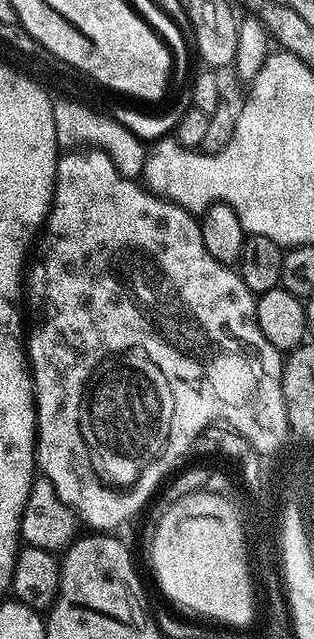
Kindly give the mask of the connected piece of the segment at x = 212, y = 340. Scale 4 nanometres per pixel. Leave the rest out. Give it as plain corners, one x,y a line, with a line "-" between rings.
95,147
70,149
59,158
54,200
50,203
50,212
46,215
44,230
36,247
42,252
34,264
29,264
24,275
24,311
28,316
24,354
28,360
34,398
34,459
41,478
52,485
56,497
65,507
70,508
85,526
86,523
90,526
87,528
108,533
110,513
114,513
114,499
124,499
126,483
136,483
136,469
150,469
150,457
176,457
187,450
187,444
194,438
195,432
210,419
230,420
230,423
237,424
245,431
257,447
263,449
274,448
287,433
287,423
270,423
270,387
282,387
283,352
274,350
264,333
260,333
260,325
256,321
258,300
254,292
244,285
233,266
216,261
216,257
204,249
201,222
191,212
160,195
153,195
141,182
124,177
103,151

